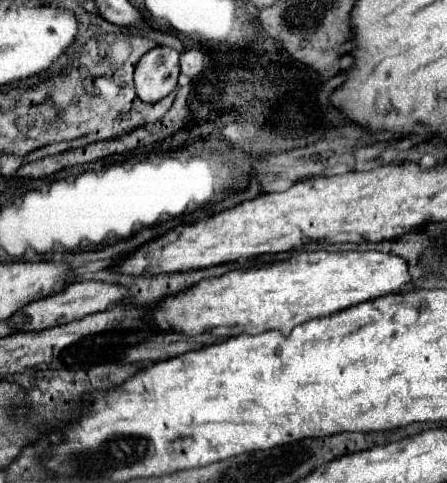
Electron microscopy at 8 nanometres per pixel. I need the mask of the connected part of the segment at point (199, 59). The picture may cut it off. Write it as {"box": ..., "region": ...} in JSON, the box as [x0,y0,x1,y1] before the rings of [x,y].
{"box":[181,49,203,77],"region":[[[187,49],[181,53],[181,73],[197,77],[203,71],[203,53],[199,49]]]}

